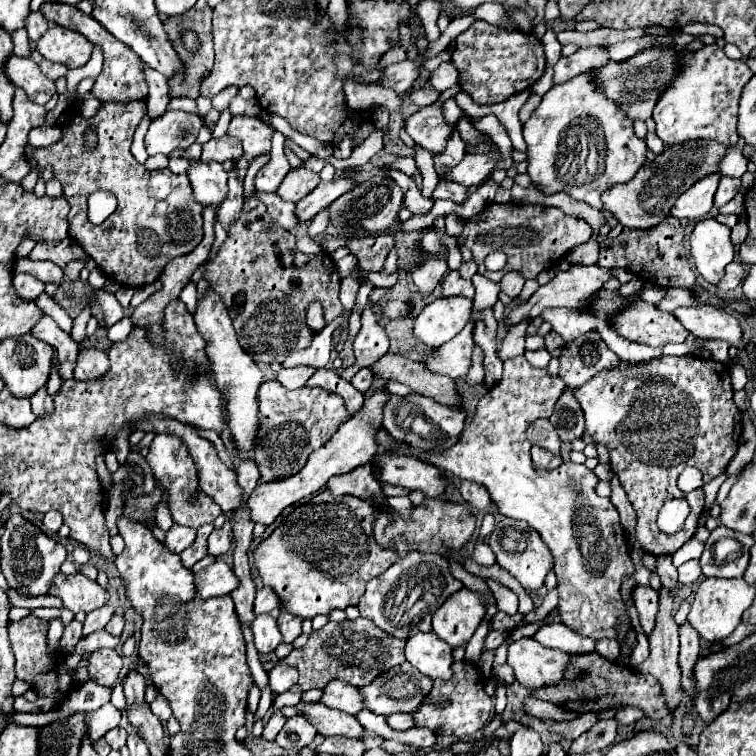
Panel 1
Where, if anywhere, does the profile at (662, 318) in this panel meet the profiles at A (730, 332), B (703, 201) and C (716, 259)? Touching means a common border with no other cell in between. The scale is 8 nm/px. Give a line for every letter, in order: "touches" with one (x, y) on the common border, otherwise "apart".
A: touches (679, 322)
B: apart
C: apart

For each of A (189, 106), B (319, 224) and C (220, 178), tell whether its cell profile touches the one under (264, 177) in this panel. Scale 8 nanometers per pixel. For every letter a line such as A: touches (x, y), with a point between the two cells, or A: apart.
A: apart
B: apart
C: apart

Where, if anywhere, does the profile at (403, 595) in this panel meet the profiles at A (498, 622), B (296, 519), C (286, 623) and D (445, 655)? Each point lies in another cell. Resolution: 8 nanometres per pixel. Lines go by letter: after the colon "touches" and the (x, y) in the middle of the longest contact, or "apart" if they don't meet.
A: apart
B: touches (374, 578)
C: apart
D: touches (420, 632)

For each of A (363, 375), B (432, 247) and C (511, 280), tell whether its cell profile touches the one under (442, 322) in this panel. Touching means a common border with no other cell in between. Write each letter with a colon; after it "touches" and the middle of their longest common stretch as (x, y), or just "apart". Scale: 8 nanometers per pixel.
A: apart
B: apart
C: apart

